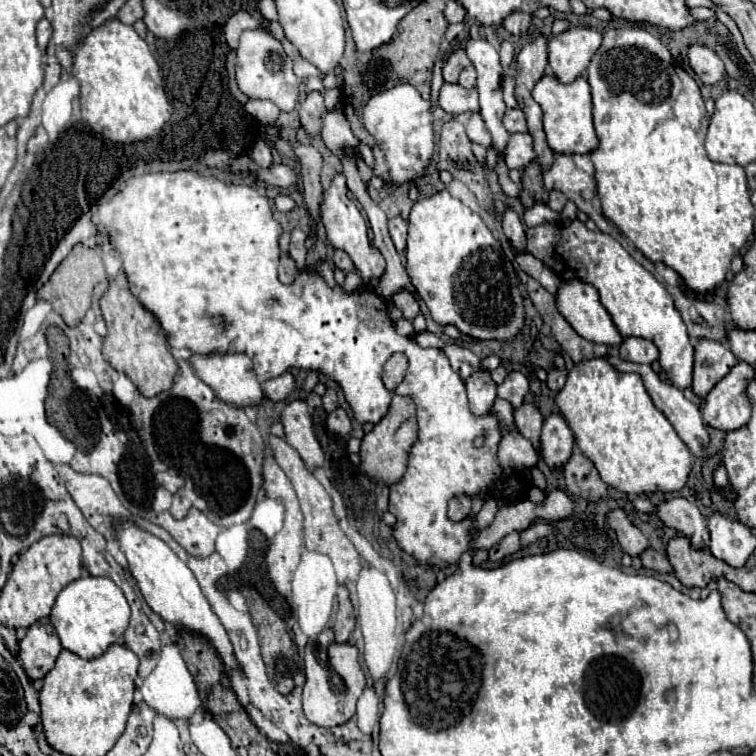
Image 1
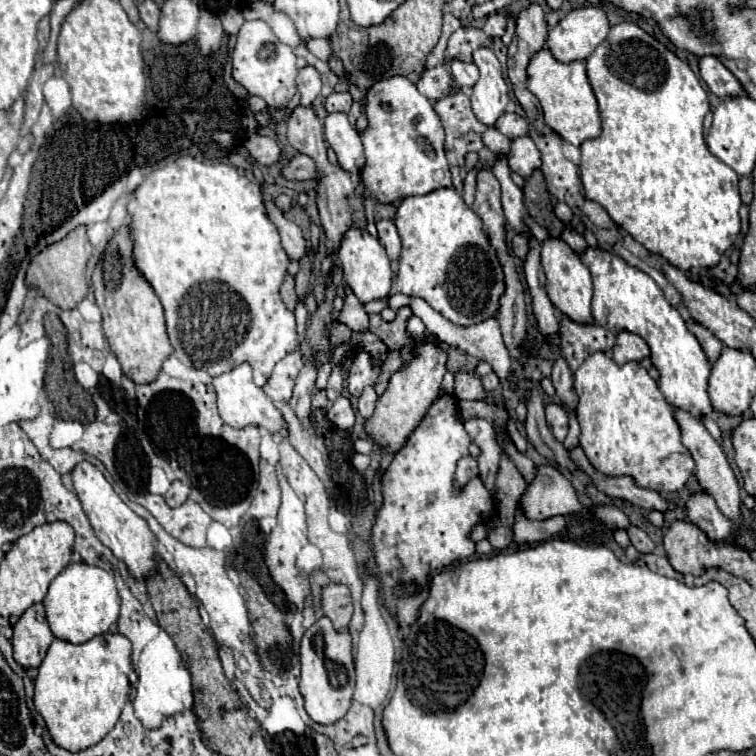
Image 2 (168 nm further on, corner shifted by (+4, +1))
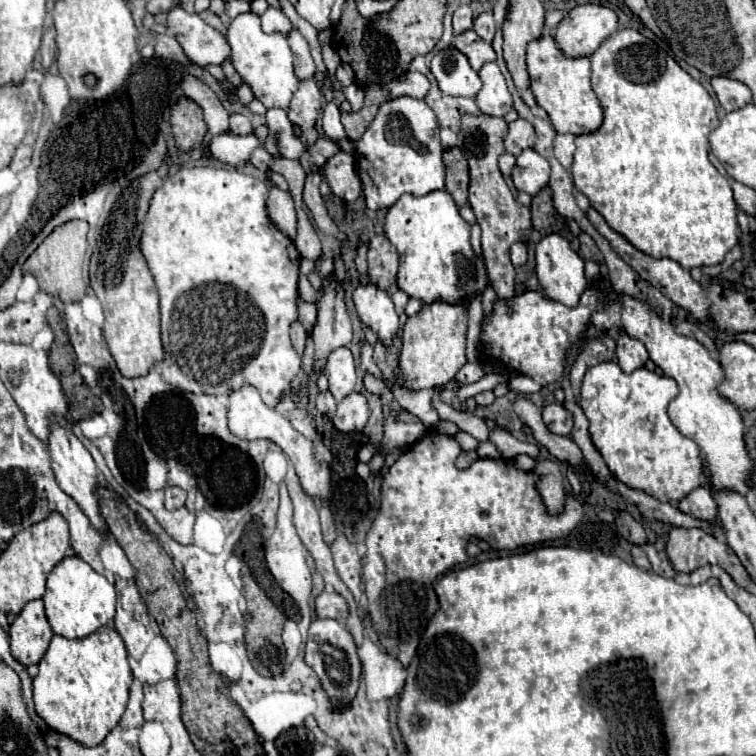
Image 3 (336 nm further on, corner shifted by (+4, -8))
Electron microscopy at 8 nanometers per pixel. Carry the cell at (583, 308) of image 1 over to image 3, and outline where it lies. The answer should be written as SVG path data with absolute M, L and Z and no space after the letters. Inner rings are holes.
M557 233L543 237L541 243L535 247L535 271L537 271L539 285L545 289L547 297L553 299L553 301L563 303L567 307L579 305L579 297L589 287L589 283L583 275L583 259Z

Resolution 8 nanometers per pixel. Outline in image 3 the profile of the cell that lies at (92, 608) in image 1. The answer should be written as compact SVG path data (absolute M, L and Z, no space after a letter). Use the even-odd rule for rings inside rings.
M65 557L47 577L47 591L43 595L45 613L55 635L67 639L83 639L95 629L109 625L115 619L115 587L97 571L93 571L79 557Z

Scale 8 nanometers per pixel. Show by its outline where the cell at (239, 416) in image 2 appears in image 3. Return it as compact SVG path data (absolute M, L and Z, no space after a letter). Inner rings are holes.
M245 385L233 393L229 393L229 407L227 407L227 421L229 421L229 429L231 433L235 433L235 437L239 439L269 439L273 443L277 443L283 453L293 461L293 467L299 475L299 481L303 485L303 489L313 495L313 497L323 497L327 499L329 495L329 469L327 465L317 465L313 459L313 445L309 439L305 439L299 431L295 431L289 423L289 419L285 419L281 413L277 413L275 409L267 407L261 397L259 391L251 385Z

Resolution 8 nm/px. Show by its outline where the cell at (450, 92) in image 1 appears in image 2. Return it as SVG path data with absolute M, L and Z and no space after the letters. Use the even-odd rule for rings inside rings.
M437 66L433 70L425 70L421 78L417 80L417 90L427 96L431 102L439 100L439 96L447 94L447 88L451 88L453 78L445 66Z

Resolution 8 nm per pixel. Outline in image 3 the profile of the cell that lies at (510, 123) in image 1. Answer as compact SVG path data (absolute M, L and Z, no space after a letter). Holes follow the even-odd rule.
M517 119L509 123L509 131L505 135L505 151L511 155L519 155L523 149L533 147L535 143L535 131L533 125L525 119Z

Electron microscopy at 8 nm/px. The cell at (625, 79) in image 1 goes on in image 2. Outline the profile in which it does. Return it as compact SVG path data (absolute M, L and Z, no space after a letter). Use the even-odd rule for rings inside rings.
M633 22L613 26L585 64L603 120L601 136L581 144L579 170L585 198L601 204L615 224L625 228L641 246L671 260L677 268L717 266L741 228L739 176L707 150L703 118L709 112L709 98L699 78L687 62L679 60L667 46Z

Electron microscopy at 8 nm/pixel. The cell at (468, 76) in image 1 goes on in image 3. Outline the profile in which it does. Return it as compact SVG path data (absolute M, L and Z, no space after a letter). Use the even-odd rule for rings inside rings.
M447 47L433 57L431 73L435 75L439 89L455 97L475 97L483 87L477 71L471 69L467 57L455 47Z

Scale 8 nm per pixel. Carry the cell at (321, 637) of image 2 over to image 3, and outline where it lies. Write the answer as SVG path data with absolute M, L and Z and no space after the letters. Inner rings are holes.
M317 619L311 623L305 643L305 663L319 675L321 687L333 707L343 709L343 705L351 703L351 697L355 697L359 687L361 665L353 637L341 623L337 623L335 619Z

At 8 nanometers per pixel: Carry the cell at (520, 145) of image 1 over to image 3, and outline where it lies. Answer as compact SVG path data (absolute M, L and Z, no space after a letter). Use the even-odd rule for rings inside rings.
M525 149L517 157L511 177L513 177L513 183L519 191L535 195L549 181L549 163L537 151Z

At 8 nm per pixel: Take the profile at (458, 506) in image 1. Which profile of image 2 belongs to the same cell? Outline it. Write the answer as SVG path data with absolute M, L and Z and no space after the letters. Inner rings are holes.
M471 454L463 456L459 462L457 462L457 486L463 486L467 484L471 478L477 476L477 458L473 458Z

